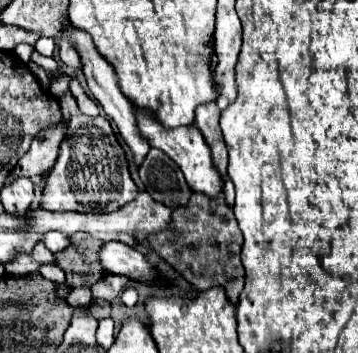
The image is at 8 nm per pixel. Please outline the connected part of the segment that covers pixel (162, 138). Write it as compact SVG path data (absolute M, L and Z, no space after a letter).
M134 108L136 112L136 120L138 120L138 128L142 132L142 136L150 142L152 148L164 150L184 172L186 182L190 184L190 188L194 192L202 192L210 198L216 198L222 190L224 190L224 180L220 176L220 172L216 170L214 162L212 162L212 152L204 140L204 136L200 134L200 130L196 126L180 126L180 128L164 128L156 122L156 118L152 116L152 112L142 110L142 108Z

